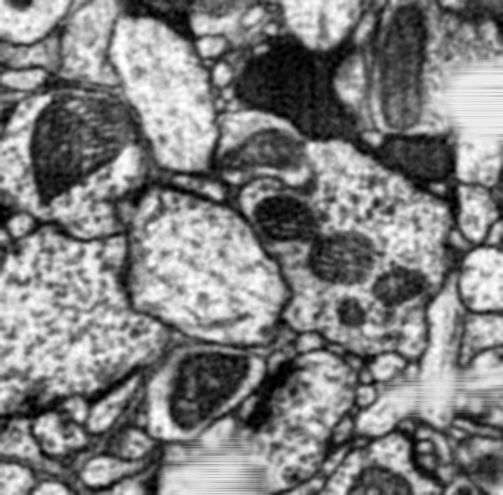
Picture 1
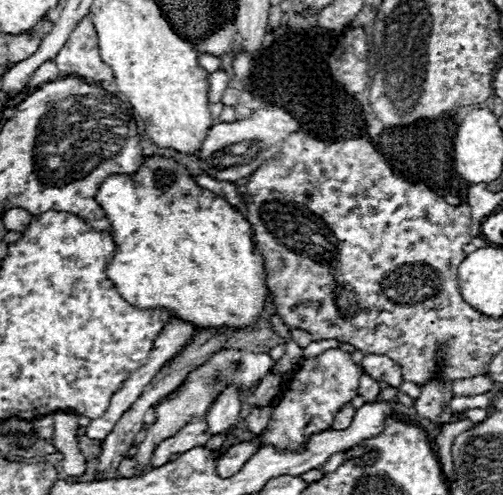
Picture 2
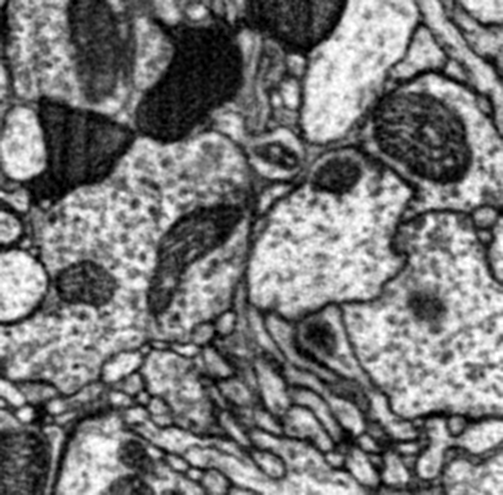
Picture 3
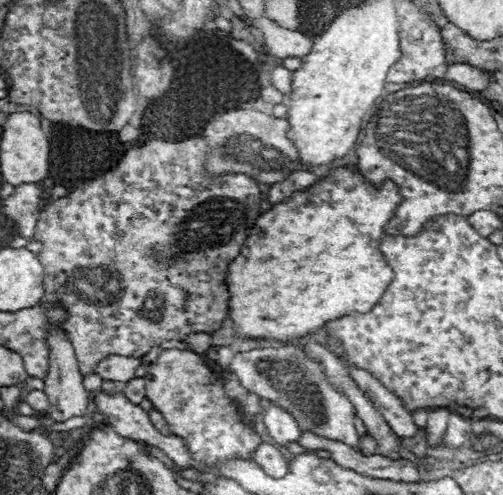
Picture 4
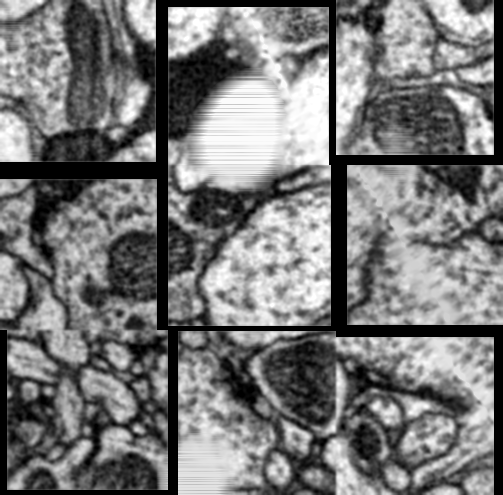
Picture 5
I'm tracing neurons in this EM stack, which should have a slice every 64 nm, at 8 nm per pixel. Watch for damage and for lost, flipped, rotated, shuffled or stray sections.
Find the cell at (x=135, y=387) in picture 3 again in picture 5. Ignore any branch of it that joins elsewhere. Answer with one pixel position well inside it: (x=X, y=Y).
(x=141, y=389)

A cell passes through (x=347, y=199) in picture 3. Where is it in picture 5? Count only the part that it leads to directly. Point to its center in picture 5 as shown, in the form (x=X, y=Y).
(x=288, y=265)

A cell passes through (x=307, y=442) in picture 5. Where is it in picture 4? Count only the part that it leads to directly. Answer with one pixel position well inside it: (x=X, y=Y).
(x=282, y=430)

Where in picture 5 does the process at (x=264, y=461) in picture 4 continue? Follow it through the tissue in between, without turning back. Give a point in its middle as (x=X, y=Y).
(x=278, y=471)

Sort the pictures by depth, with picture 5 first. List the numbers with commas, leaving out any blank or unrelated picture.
5, 1, 4, 2, 3

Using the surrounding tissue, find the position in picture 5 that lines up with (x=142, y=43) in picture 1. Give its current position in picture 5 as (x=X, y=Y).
(x=355, y=38)

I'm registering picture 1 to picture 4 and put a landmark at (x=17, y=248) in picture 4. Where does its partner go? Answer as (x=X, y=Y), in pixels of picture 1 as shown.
(x=485, y=248)

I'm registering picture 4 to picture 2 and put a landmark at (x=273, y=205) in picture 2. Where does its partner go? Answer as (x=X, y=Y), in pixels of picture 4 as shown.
(x=229, y=205)

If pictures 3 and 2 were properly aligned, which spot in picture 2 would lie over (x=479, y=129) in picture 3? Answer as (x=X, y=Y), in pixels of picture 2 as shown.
(x=23, y=129)

